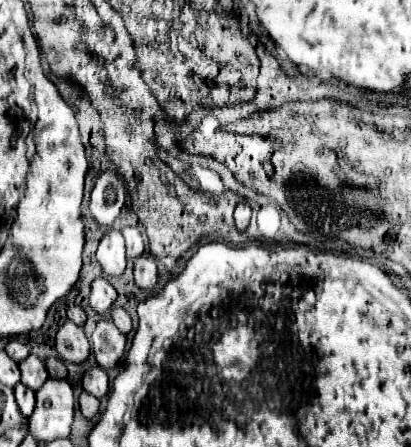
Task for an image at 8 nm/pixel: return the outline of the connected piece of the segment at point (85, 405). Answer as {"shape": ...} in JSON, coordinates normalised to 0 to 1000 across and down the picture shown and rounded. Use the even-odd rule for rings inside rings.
{"shape":[[[200,877],[195,890],[190,890],[190,908],[195,908],[195,922],[209,931],[209,935],[234,935],[238,922],[243,922],[243,895]]]}

